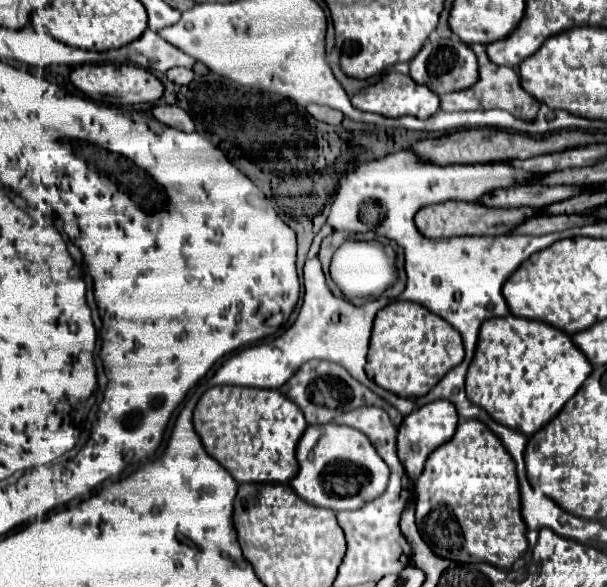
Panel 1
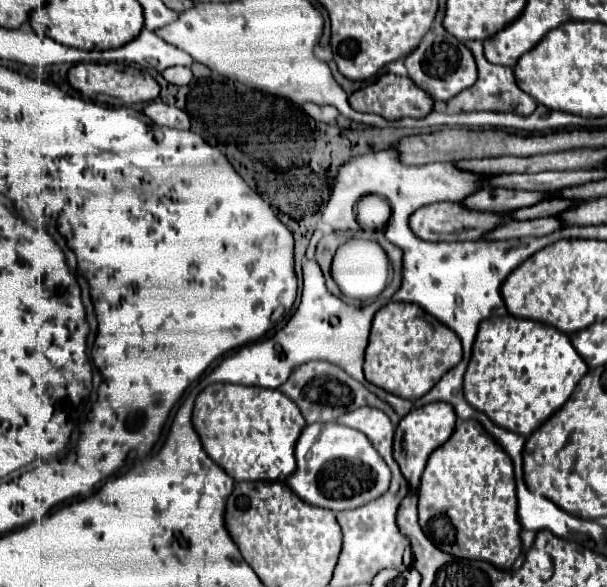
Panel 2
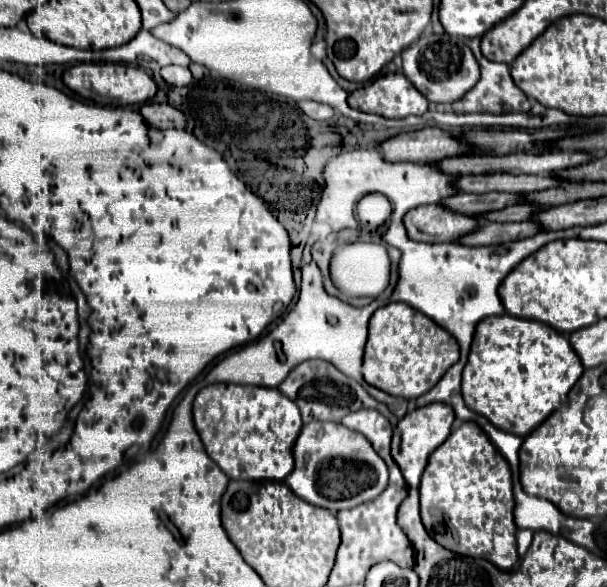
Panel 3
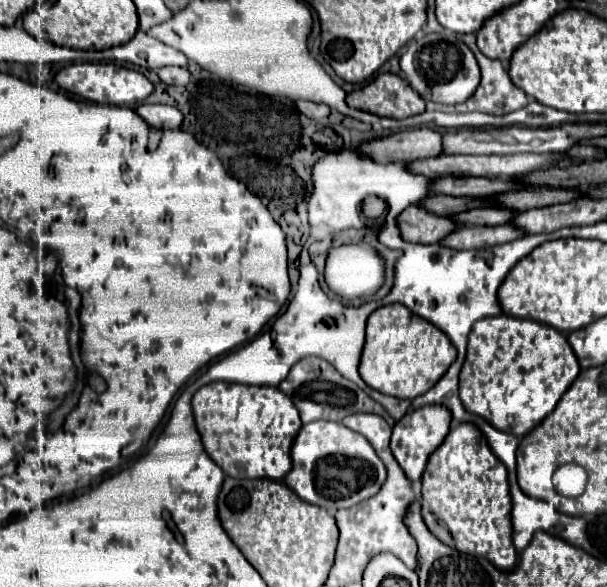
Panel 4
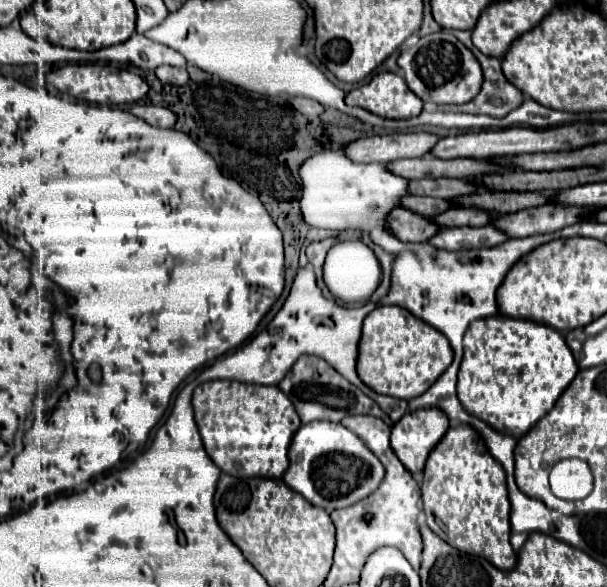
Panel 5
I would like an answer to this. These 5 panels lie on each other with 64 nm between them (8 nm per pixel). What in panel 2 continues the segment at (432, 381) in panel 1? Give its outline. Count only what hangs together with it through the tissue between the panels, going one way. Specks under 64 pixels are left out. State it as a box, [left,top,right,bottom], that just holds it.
[364,302,462,400]

